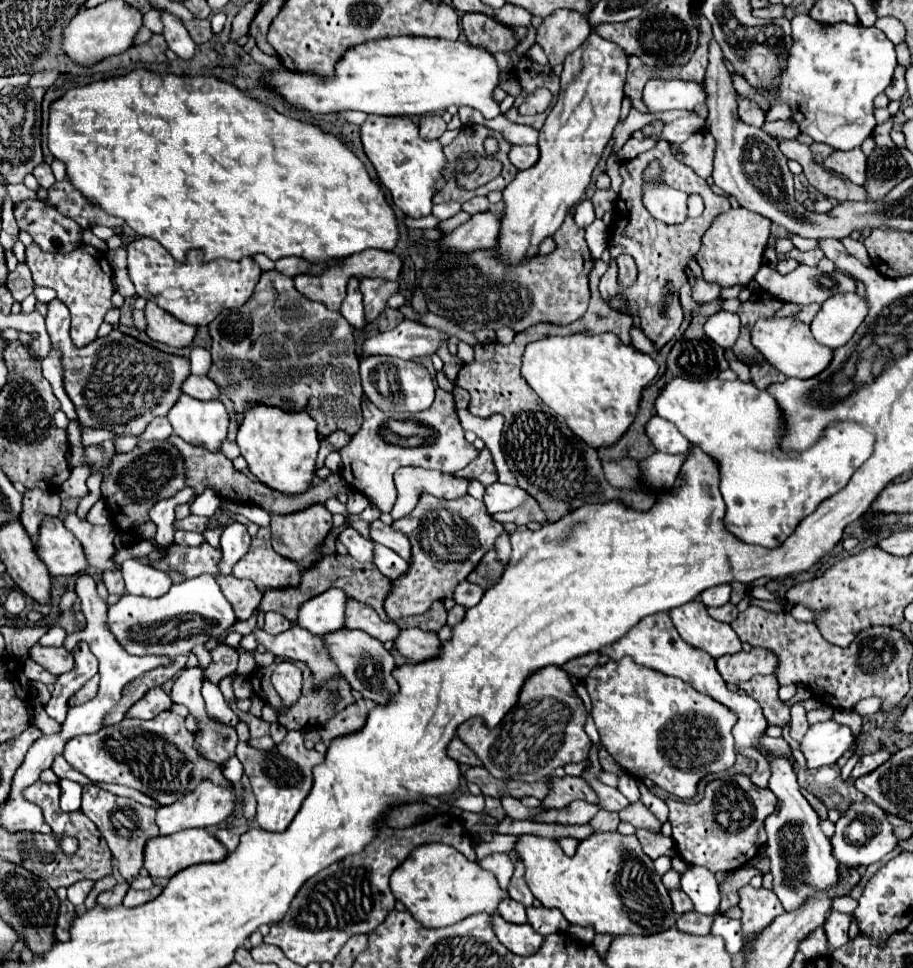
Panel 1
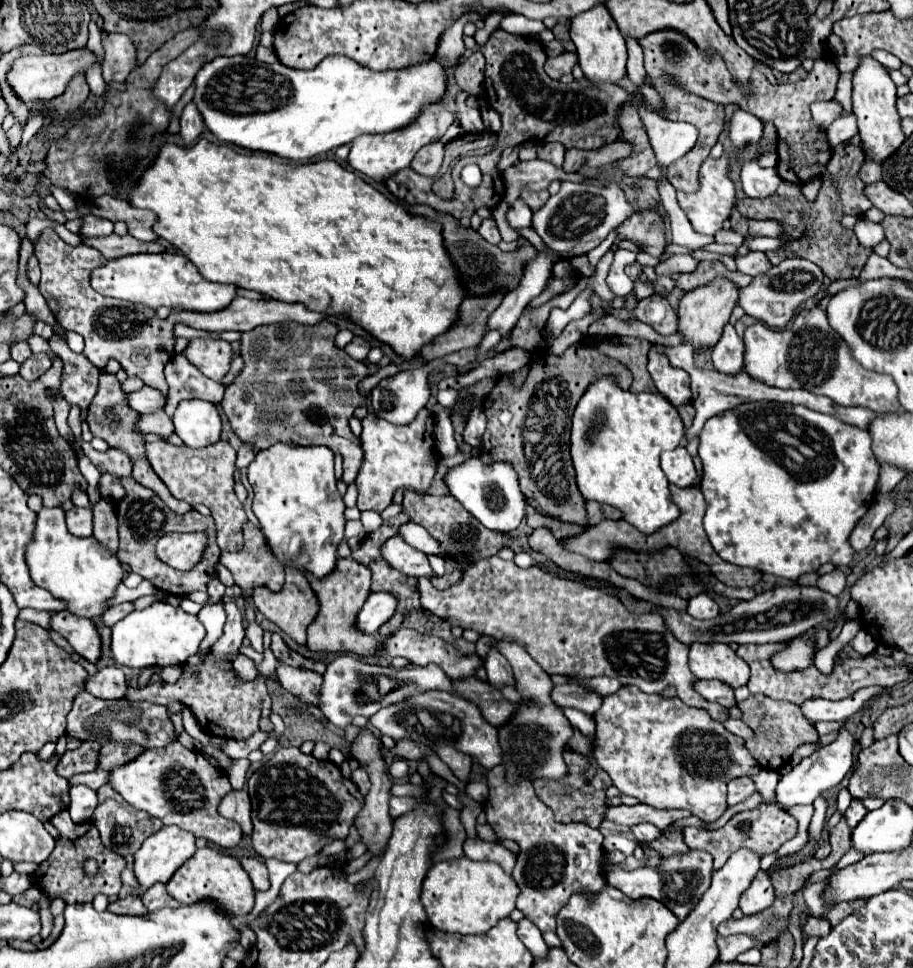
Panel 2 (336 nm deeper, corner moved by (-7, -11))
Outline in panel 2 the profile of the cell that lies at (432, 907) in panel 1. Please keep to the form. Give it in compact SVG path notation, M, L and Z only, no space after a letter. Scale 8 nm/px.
M463 856L433 864L423 880L421 894L423 908L433 928L451 934L485 934L501 918L507 918L515 910L519 888L499 864L475 862Z

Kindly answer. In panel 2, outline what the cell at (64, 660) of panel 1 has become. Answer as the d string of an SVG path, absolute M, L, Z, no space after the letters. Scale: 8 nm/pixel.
M105 666L99 668L97 674L89 676L85 680L85 690L97 698L103 700L113 700L113 698L123 698L127 690L125 674L119 666Z

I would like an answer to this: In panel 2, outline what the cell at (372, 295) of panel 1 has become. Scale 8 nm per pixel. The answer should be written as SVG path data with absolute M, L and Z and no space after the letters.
M355 336L355 338L345 346L345 350L347 350L347 354L351 354L351 358L355 358L355 360L365 360L367 354L369 354L369 350L371 350L371 344L369 344L365 338Z

